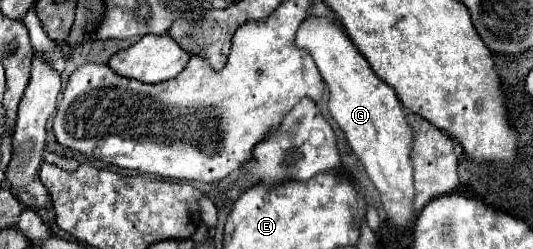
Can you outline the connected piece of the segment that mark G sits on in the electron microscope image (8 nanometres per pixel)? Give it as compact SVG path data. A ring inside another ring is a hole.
M307 18L297 30L295 44L311 52L329 88L329 112L345 132L357 158L363 162L373 186L379 190L387 218L399 230L407 230L417 220L417 214L413 210L415 188L411 166L413 130L405 118L395 90L373 72L365 56L349 40L349 36L329 18Z

